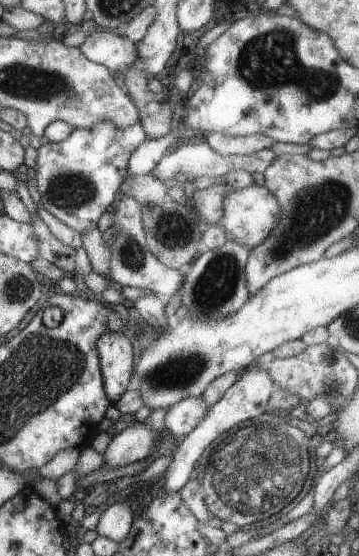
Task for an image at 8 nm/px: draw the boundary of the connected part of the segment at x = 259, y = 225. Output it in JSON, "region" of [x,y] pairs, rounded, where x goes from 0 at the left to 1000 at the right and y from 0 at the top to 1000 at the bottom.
{"region":[[[716,333],[646,340],[641,347],[630,347],[630,354],[618,354],[616,369],[613,405],[618,414],[655,426],[649,435],[660,435],[671,444],[685,444],[691,450],[741,430],[741,423],[763,412],[769,390],[780,381],[763,351],[755,351],[733,335]]]}

